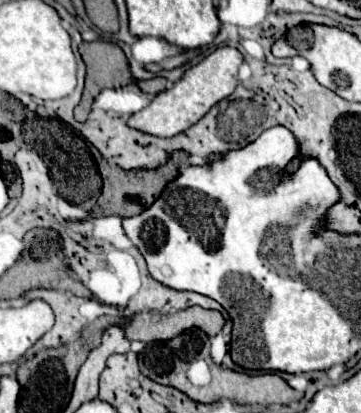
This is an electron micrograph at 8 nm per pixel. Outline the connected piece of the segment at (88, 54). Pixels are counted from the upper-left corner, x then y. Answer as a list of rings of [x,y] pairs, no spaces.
[[[109,41],[81,43],[79,53],[87,65],[85,93],[89,93],[91,97],[97,97],[101,89],[117,87],[119,83],[123,83],[123,79],[125,85],[131,81],[125,53],[115,43]]]

